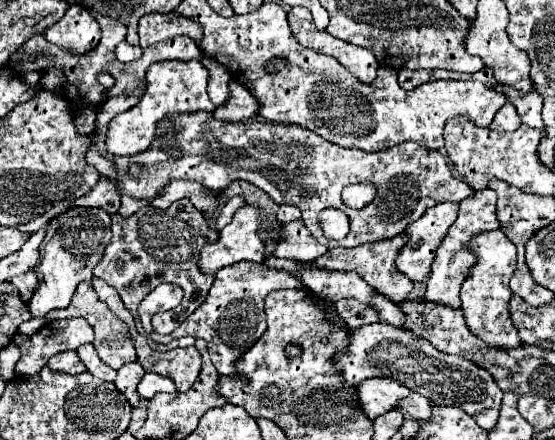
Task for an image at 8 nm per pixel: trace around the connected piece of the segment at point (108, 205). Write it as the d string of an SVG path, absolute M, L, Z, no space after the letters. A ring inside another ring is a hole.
M101 177L99 183L95 185L95 189L91 189L91 193L79 197L79 201L75 201L75 205L79 207L99 207L107 213L115 213L119 209L119 191L115 189L115 185L107 179Z

